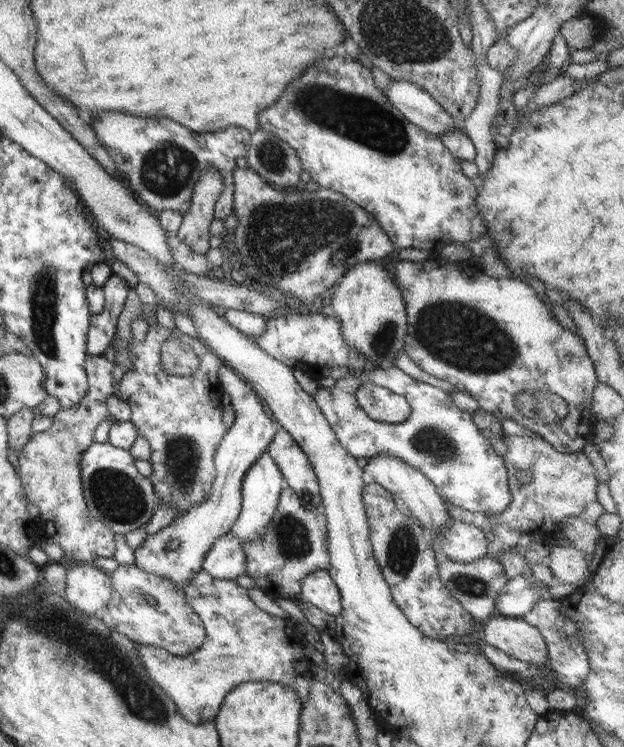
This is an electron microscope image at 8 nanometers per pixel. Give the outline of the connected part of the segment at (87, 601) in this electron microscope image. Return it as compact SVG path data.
M78 563L67 570L66 602L86 616L97 616L112 598L109 574L91 563Z

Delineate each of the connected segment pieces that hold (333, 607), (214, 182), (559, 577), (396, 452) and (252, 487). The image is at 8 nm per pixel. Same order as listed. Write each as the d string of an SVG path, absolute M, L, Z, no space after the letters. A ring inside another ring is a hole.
M327 570L308 574L302 580L300 596L332 616L338 616L342 610L341 594Z
M204 169L194 185L190 208L182 215L179 231L175 235L197 254L206 254L208 250L211 250L210 224L215 219L215 204L223 188L220 170Z
M558 544L552 547L547 565L556 583L574 584L576 587L580 585L579 589L587 588L591 564L584 557L584 553L574 545L565 547L563 544Z
M379 366L362 372L360 376L341 378L332 389L320 386L313 400L330 423L340 444L354 458L370 459L378 454L400 458L429 478L444 496L445 502L471 513L497 515L510 506L512 493L504 459L494 451L490 439L480 433L481 429L472 419L473 413L460 409L448 392L416 381L398 367ZM361 380L370 380L402 396L410 405L411 415L398 424L375 423L355 398Z
M264 452L252 466L246 470L246 476L242 478L242 504L238 520L231 529L230 534L238 537L243 543L250 540L258 541L269 528L270 520L274 517L274 512L278 506L280 494L287 486L286 479L282 471L274 462L274 459Z

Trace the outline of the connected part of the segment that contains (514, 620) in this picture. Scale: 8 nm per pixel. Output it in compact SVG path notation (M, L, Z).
M492 616L482 621L484 643L519 661L547 668L548 648L542 633L521 617Z

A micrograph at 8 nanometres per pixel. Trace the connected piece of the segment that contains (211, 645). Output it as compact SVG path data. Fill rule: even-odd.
M200 569L184 585L183 591L186 601L203 622L205 639L202 646L186 657L175 657L174 654L166 652L166 649L140 645L138 658L140 658L142 666L146 668L148 676L166 692L168 698L172 698L180 714L188 722L196 725L214 721L226 695L245 682L278 682L278 684L290 686L298 692L301 702L304 703L310 694L310 684L314 681L311 667L315 663L306 656L303 646L308 638L294 631L294 627L287 619L268 614L265 610L258 608L250 599L248 589L238 585L236 580L220 580L208 574L204 569Z

